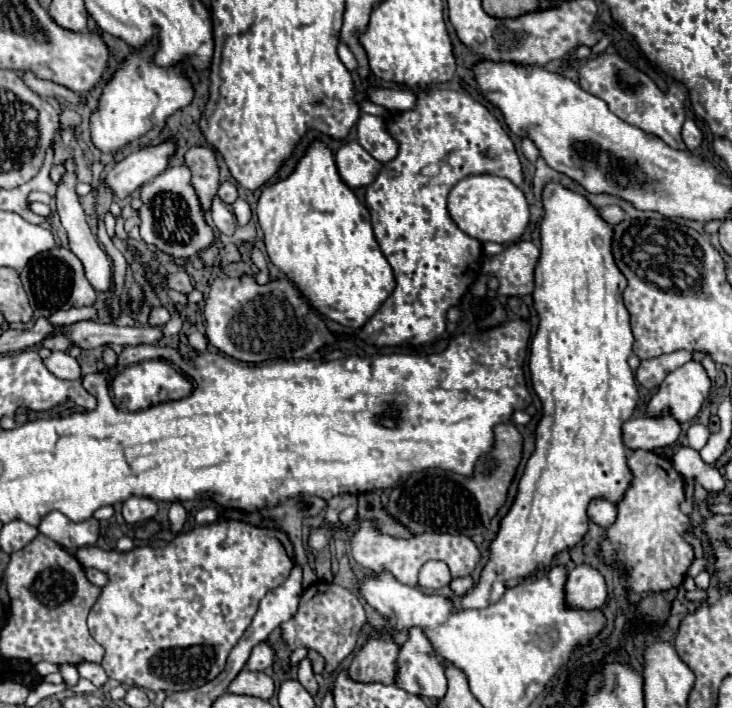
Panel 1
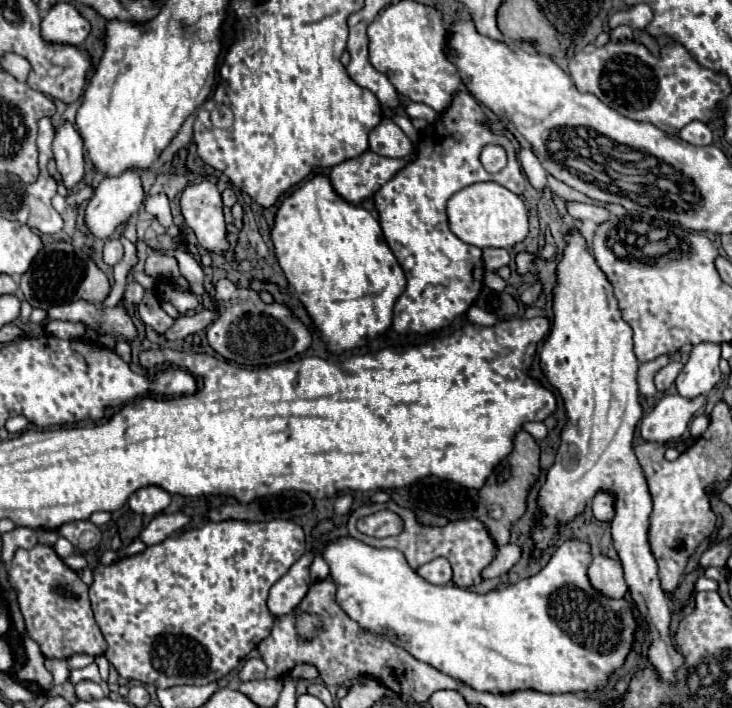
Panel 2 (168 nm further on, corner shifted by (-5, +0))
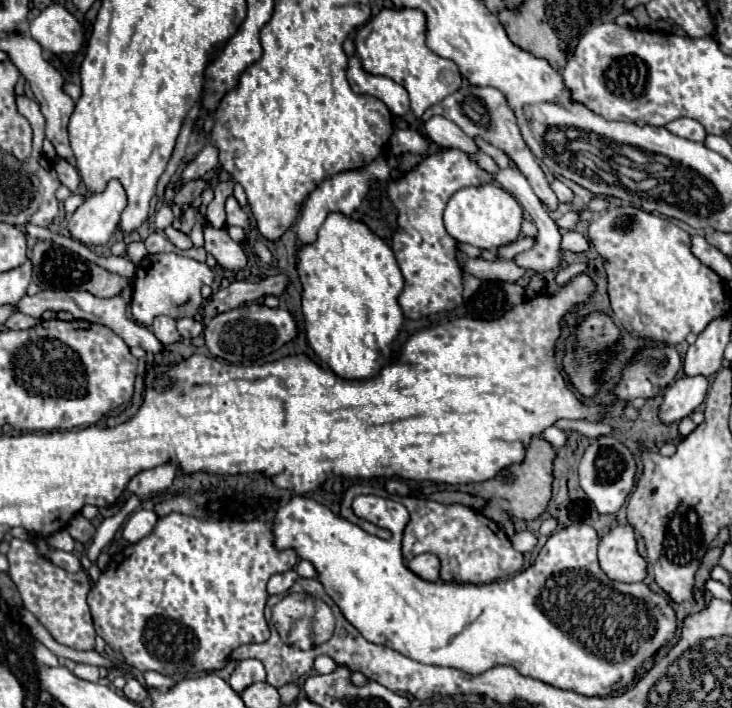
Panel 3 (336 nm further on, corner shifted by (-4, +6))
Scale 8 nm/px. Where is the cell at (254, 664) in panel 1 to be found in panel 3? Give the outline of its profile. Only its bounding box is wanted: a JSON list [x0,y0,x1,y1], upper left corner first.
[230,658,266,692]

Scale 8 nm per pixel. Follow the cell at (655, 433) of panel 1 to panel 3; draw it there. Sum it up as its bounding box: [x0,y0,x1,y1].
[658,376,710,424]

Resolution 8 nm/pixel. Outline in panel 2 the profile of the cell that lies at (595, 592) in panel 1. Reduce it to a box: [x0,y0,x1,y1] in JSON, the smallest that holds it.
[589,556,629,598]

